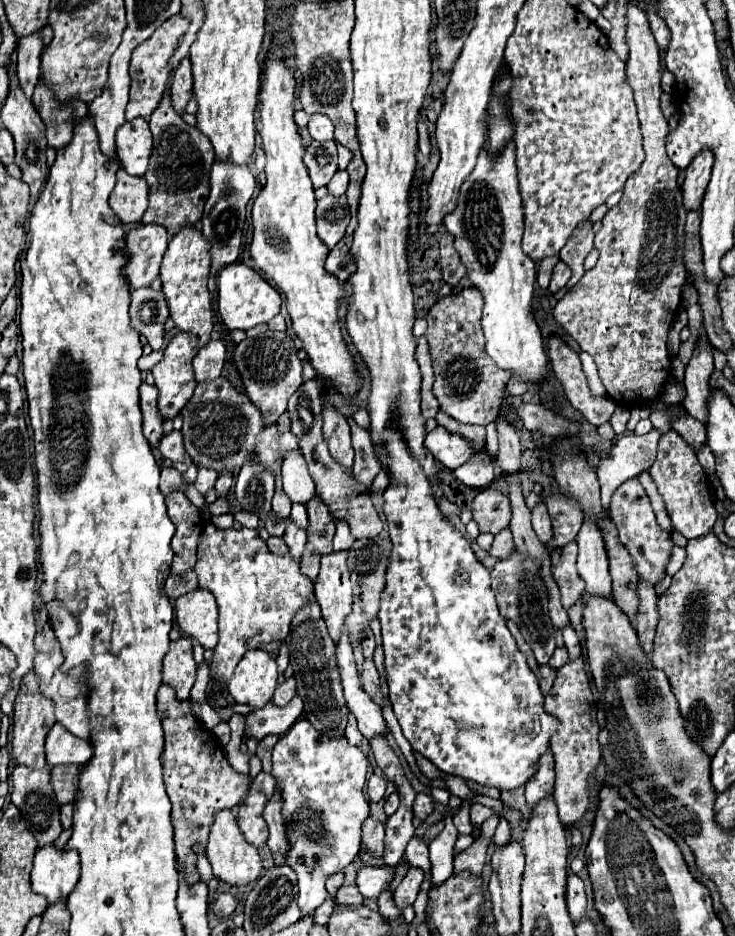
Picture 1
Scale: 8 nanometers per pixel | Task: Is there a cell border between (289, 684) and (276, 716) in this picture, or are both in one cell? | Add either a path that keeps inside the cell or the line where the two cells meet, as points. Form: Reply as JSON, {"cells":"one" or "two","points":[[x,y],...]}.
{"cells":"two","points":[[270,703],[279,706],[286,706],[297,694]]}

